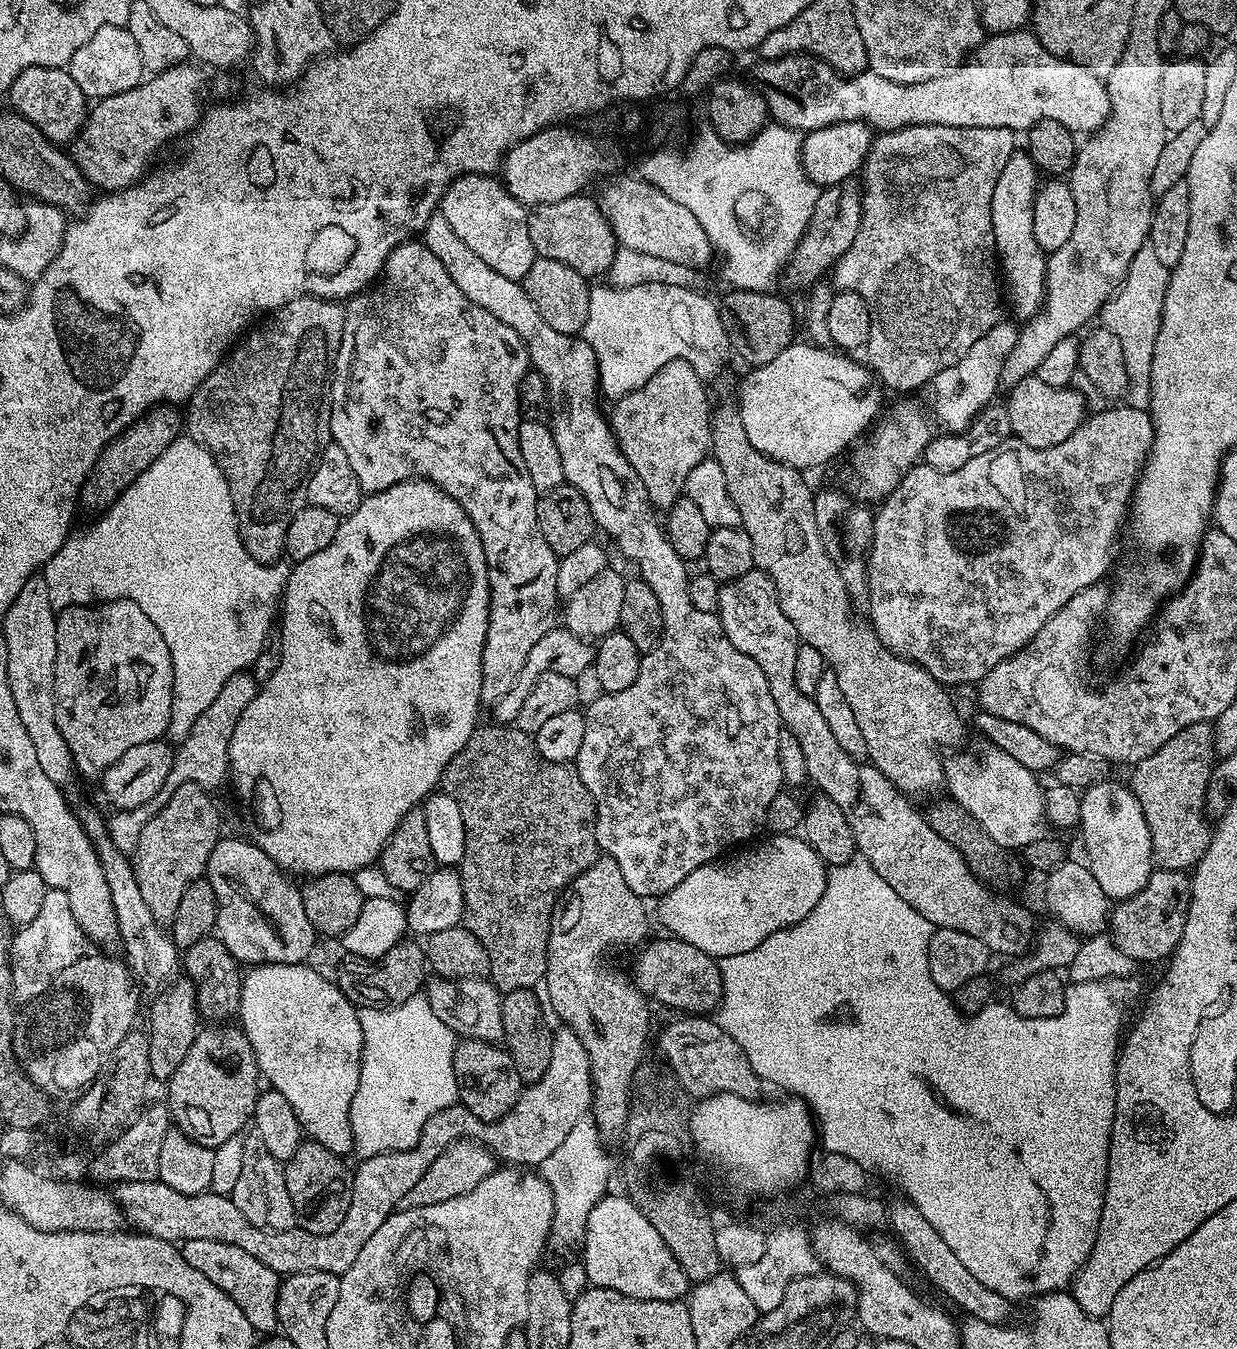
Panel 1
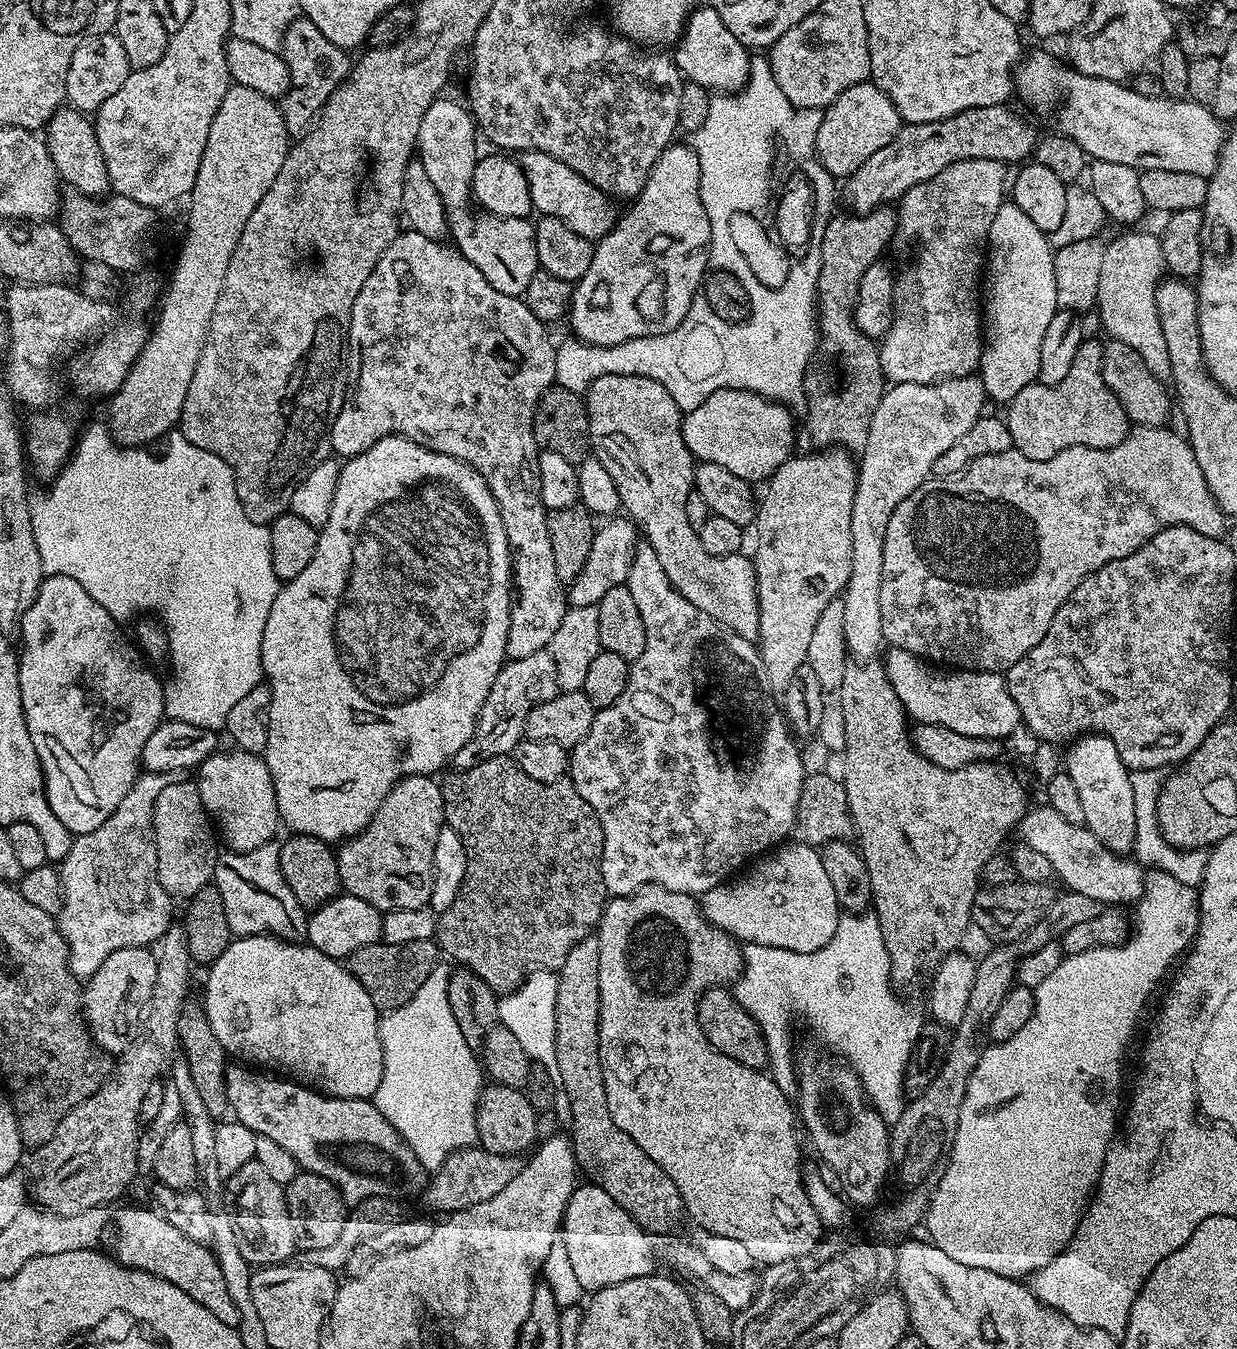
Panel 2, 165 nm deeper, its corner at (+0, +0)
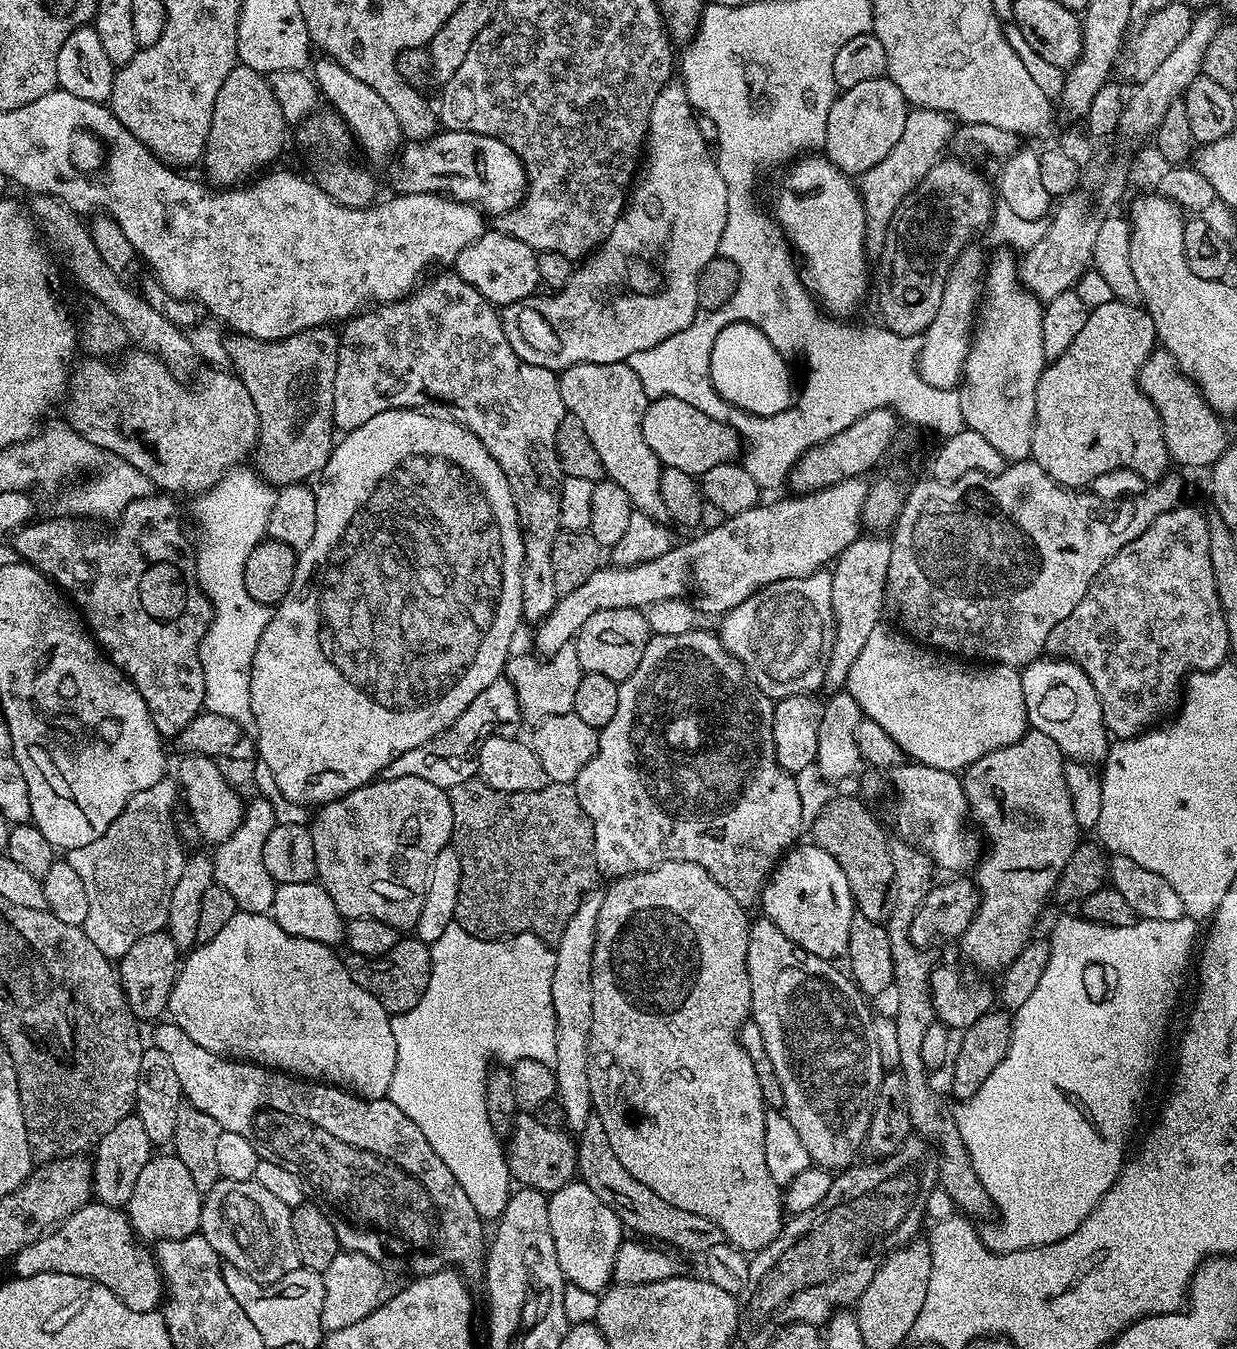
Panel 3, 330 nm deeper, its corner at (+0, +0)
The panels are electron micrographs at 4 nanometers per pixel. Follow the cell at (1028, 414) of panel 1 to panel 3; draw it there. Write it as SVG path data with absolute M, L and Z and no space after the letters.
M1113 298L1089 311L1086 326L1082 326L1074 342L1066 346L1066 354L1045 367L1036 391L1031 459L1042 466L1054 482L1063 488L1084 490L1091 485L1088 484L1091 480L1119 468L1137 472L1144 482L1155 482L1169 471L1170 457L1162 434L1160 412L1140 388L1140 367L1156 347L1154 318L1150 318L1139 303Z

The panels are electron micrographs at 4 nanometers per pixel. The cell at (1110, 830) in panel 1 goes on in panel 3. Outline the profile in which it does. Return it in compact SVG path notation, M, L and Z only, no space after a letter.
M1041 658L1024 665L1020 677L1029 725L1054 738L1067 759L1099 765L1108 754L1110 733L1104 725L1102 702L1087 674L1070 658Z

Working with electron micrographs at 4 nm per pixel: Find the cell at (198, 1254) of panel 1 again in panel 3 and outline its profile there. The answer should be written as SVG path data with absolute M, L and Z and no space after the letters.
M89 1202L38 1237L30 1246L17 1252L11 1264L16 1276L53 1272L96 1280L130 1310L155 1312L166 1296L164 1277L160 1274L155 1255L143 1247L147 1248L138 1242L136 1233L132 1231L127 1211L99 1202Z

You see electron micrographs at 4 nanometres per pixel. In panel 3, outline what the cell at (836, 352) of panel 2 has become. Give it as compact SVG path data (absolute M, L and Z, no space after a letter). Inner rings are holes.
M912 108L906 118L906 130L902 130L902 138L898 138L898 146L878 162L878 166L870 166L870 170L859 173L858 187L864 203L866 214L866 238L864 243L872 254L878 254L884 248L886 234L898 206L926 178L928 171L945 155L955 136L957 125L953 117L938 110ZM945 148L945 152L944 152Z

